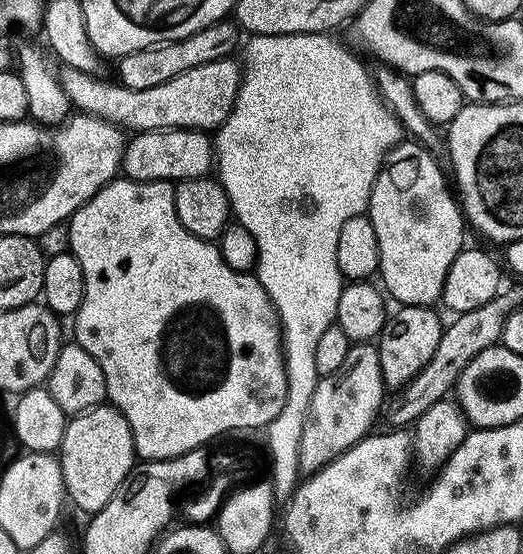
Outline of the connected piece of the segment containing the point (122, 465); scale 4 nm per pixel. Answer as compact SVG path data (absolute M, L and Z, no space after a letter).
M110 403L76 413L68 420L65 435L57 450L63 488L66 496L86 515L93 515L117 495L117 487L125 483L129 471L137 463L133 431L129 419Z

